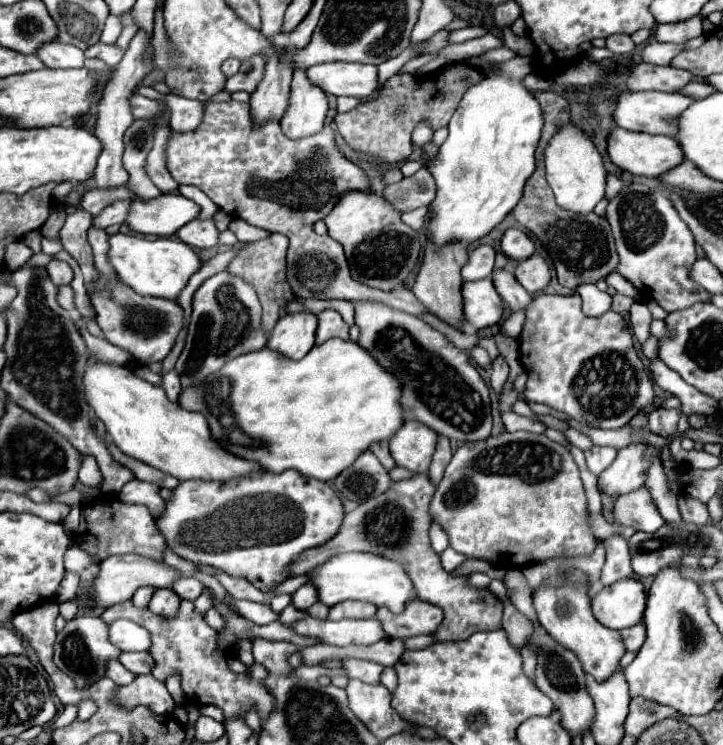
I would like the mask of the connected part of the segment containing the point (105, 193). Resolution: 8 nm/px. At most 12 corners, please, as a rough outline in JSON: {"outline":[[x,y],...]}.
{"outline":[[127,185],[117,189],[93,187],[83,195],[81,207],[99,215],[115,199],[131,199]]}

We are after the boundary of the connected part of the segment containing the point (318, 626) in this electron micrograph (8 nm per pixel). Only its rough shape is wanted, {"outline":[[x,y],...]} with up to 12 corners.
{"outline":[[377,619],[289,625],[323,645],[371,645],[385,637]]}

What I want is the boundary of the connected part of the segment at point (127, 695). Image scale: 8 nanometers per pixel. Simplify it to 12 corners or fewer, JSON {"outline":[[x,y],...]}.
{"outline":[[139,675],[115,687],[115,701],[125,709],[146,705],[171,713],[176,703],[165,683]]}

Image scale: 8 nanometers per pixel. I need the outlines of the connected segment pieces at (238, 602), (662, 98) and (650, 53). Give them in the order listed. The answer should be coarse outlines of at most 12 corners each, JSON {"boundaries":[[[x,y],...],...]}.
{"boundaries":[[[227,595],[245,619],[257,625],[279,619],[267,603],[243,601]],[[623,93],[615,123],[677,135],[675,117],[695,99],[681,93]],[[705,35],[687,43],[651,41],[643,47],[641,59],[667,65],[671,57],[705,43]]]}

